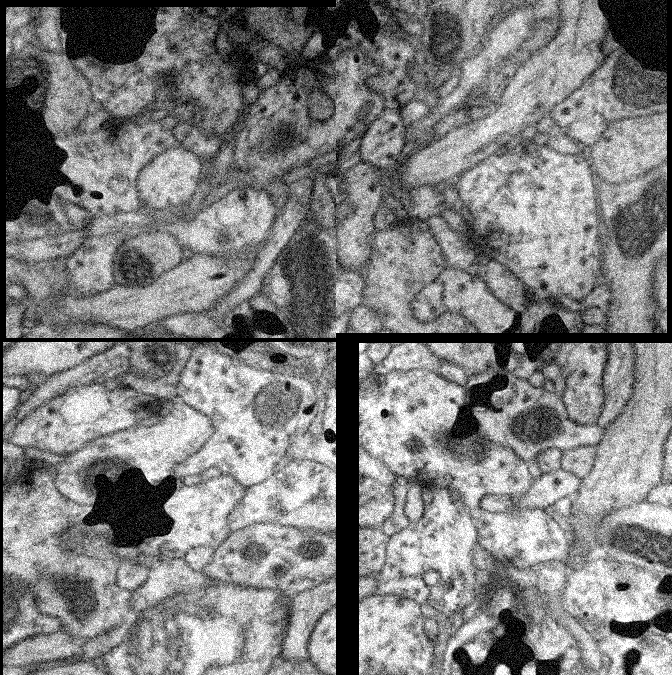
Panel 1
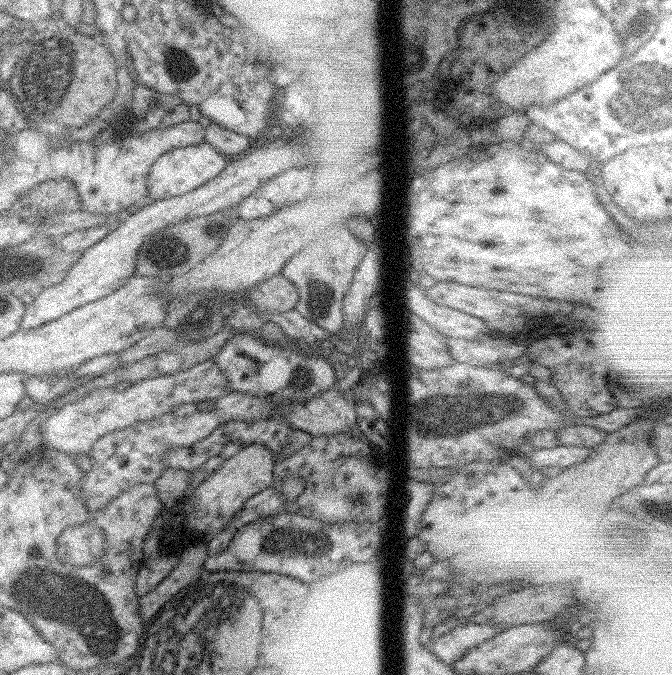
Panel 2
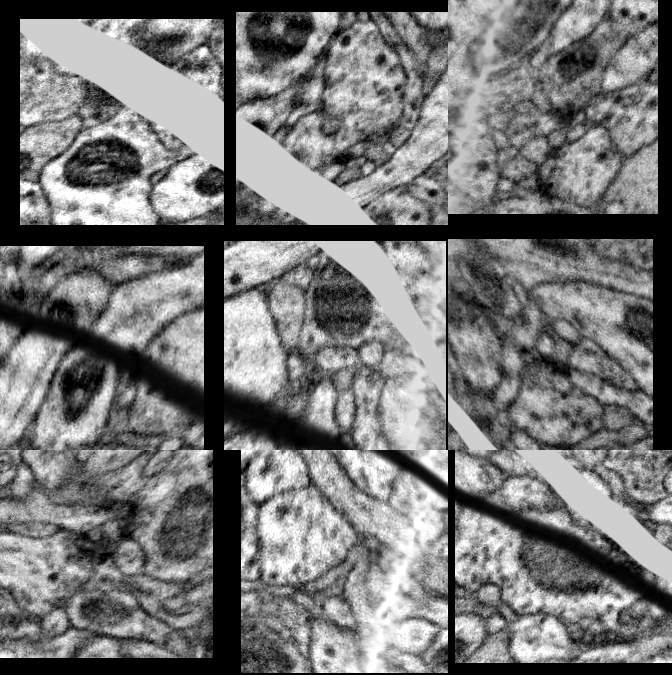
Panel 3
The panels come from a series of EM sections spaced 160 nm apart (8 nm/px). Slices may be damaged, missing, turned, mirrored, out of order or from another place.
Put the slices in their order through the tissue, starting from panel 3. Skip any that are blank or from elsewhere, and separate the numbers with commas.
3, 1, 2

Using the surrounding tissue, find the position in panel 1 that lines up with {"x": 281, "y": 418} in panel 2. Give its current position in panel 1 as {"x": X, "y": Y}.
{"x": 258, "y": 443}

